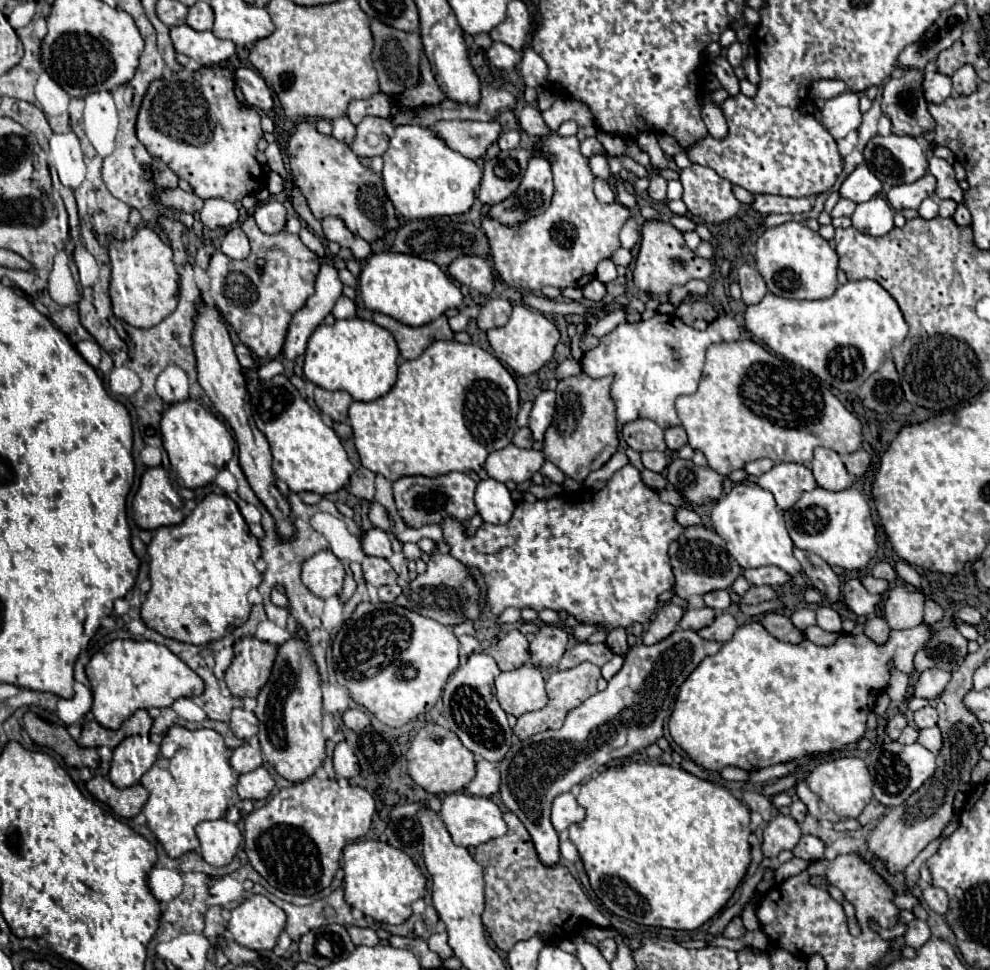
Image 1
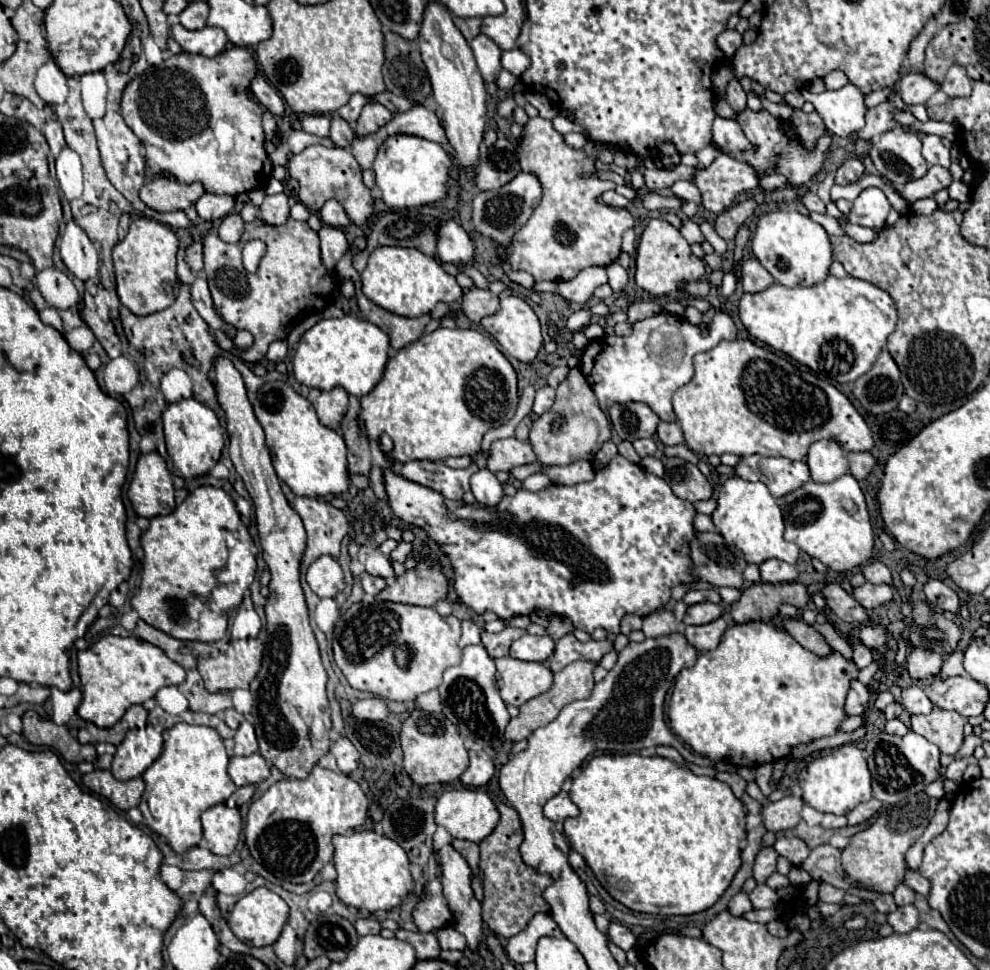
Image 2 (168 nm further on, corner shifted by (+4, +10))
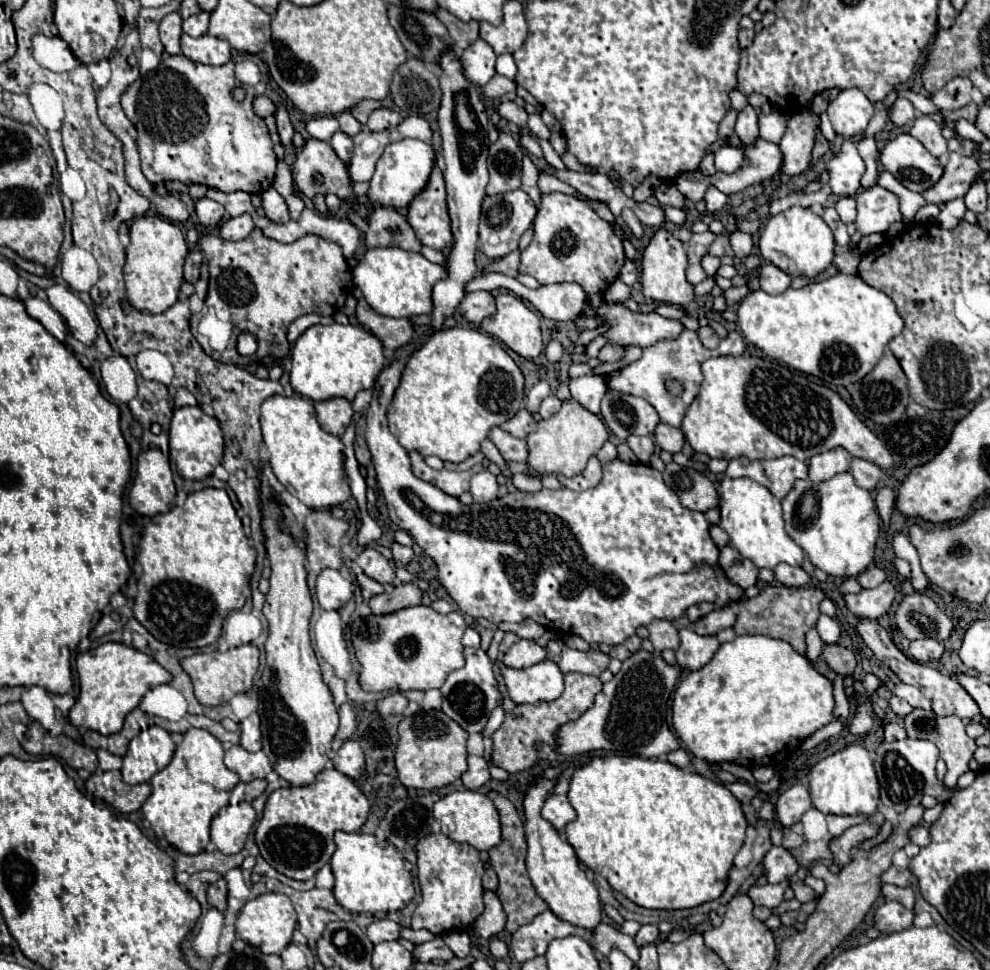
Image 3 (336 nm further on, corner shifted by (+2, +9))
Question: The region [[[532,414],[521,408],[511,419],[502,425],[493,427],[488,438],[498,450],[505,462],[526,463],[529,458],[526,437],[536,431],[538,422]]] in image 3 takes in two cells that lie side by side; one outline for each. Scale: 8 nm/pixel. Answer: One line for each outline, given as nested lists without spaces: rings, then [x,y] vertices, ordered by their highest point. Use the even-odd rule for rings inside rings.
[[[521,408],[511,419],[500,425],[500,429],[518,439],[526,439],[532,431],[536,431],[538,422],[532,414]]]
[[[500,426],[493,427],[488,438],[492,441],[493,447],[498,450],[505,462],[516,461],[526,463],[529,458],[529,451],[526,439],[518,439],[500,429]]]

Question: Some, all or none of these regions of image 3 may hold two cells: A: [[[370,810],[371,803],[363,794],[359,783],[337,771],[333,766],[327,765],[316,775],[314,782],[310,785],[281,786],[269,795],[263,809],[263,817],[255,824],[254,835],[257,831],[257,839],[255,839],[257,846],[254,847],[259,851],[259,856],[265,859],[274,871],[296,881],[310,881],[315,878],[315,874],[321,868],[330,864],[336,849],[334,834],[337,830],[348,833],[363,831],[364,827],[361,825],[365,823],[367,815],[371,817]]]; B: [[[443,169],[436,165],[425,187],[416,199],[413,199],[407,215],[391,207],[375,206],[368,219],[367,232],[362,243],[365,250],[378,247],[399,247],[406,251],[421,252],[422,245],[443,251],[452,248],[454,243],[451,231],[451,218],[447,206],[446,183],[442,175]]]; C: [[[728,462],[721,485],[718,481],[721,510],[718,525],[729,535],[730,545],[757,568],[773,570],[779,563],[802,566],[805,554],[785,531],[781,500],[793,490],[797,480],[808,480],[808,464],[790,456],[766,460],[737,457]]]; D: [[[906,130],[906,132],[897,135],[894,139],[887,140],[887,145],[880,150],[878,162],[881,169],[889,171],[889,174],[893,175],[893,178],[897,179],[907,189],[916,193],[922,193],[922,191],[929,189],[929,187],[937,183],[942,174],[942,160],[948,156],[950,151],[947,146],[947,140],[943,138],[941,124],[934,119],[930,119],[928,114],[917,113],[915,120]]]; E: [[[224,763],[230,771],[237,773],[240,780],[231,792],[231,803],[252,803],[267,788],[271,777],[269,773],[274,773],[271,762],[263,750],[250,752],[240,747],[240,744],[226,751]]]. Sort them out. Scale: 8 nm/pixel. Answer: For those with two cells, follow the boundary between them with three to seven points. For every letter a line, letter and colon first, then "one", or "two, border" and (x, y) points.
A: one
B: two, border (406, 215), (408, 223), (422, 244)
C: two, border (723, 476), (746, 476), (753, 478), (764, 484), (780, 500)
D: two, border (906, 131), (914, 136), (934, 157), (941, 160)
E: two, border (268, 779), (255, 778), (247, 782), (240, 782)

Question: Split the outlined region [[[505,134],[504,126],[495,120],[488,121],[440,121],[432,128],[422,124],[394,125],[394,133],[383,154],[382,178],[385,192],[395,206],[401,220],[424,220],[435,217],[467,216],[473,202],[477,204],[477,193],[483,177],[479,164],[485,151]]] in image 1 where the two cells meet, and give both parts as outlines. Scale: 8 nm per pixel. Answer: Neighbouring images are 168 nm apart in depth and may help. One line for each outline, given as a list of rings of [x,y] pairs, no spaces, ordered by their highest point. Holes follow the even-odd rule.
[[[495,120],[440,121],[432,130],[452,150],[475,161],[482,160],[488,147],[505,134],[504,126]]]
[[[422,124],[394,125],[394,133],[383,156],[382,178],[385,192],[395,206],[401,220],[424,220],[435,217],[467,216],[473,202],[477,204],[477,193],[483,177],[479,161],[470,160],[455,152],[439,138],[432,128]]]

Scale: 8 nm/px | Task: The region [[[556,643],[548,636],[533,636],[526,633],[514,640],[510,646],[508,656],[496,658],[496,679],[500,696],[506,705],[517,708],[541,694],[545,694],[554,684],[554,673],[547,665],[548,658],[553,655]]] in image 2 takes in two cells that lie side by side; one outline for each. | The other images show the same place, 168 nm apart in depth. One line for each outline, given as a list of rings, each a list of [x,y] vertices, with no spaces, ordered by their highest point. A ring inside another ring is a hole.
[[[526,633],[512,642],[508,656],[517,660],[547,663],[553,655],[554,646],[556,643],[548,635],[539,637]]]
[[[509,656],[494,661],[497,685],[506,705],[519,708],[553,687],[554,673],[547,663],[517,660]]]

